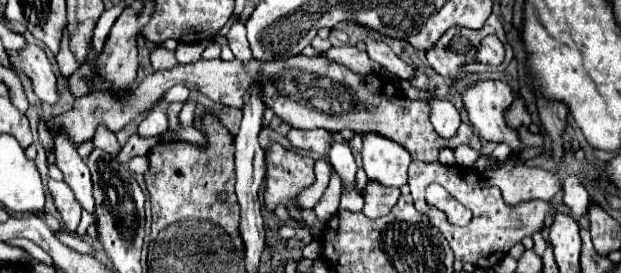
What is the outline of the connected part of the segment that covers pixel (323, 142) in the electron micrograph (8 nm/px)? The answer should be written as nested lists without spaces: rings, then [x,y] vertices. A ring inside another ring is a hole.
[[[291,129],[289,131],[289,142],[297,148],[303,148],[303,150],[311,150],[315,154],[327,154],[329,152],[329,144],[333,142],[331,138],[331,132],[327,132],[325,129],[314,130],[298,130]]]

